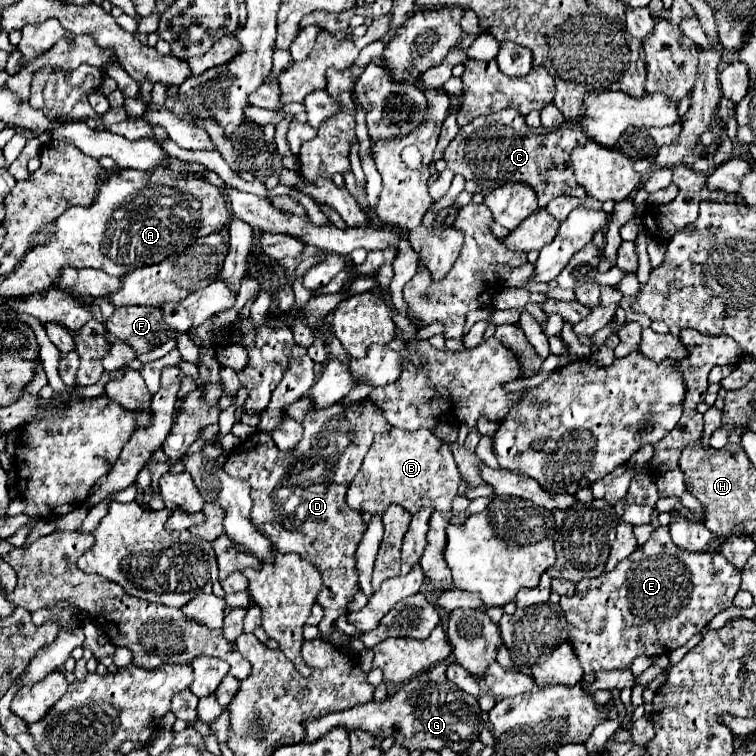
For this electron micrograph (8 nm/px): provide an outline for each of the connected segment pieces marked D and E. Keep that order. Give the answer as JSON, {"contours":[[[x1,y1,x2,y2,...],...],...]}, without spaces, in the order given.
{"contours":[[[362,398,348,406,338,402,328,408,312,408,302,428,302,440,292,452,280,452,272,436,254,432,250,440,246,438,230,452,224,472,252,486,250,496,254,504,250,516,256,528,272,540,272,546,276,546,278,552,300,554,322,574,322,588,316,594,316,602,324,608,324,618,318,628,322,636,328,636,334,628,334,620,346,614,348,602,358,592,354,552,366,532,362,514,352,512,344,496,374,436,388,432,390,424,376,404,368,404,368,398]],[[668,526,656,528,650,540,612,572,576,584,572,598,562,596,560,606,568,620,570,642,584,668,582,688,594,680,592,664,604,670,626,670,636,656,660,656,684,646,722,610,732,606,740,590,740,572,720,554,682,554,672,544]]]}

